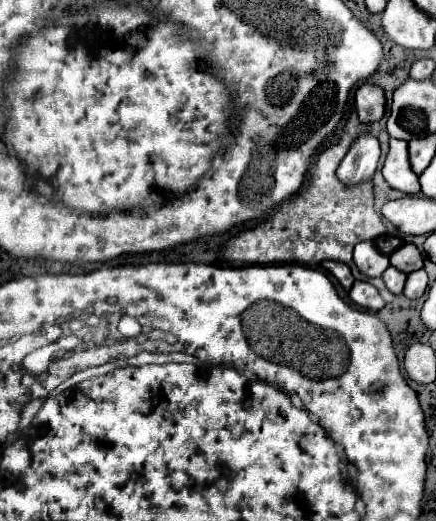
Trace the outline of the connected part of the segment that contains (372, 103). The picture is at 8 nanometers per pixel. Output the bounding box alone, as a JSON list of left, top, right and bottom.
[355,85,385,123]

